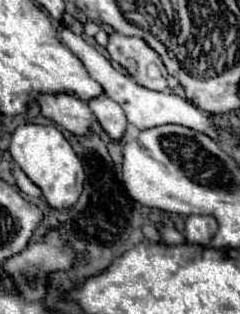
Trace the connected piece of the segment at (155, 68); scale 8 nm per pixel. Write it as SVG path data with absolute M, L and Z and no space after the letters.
M111 33L107 51L113 61L119 61L119 65L137 79L139 85L155 91L167 87L167 69L161 57L143 39Z

